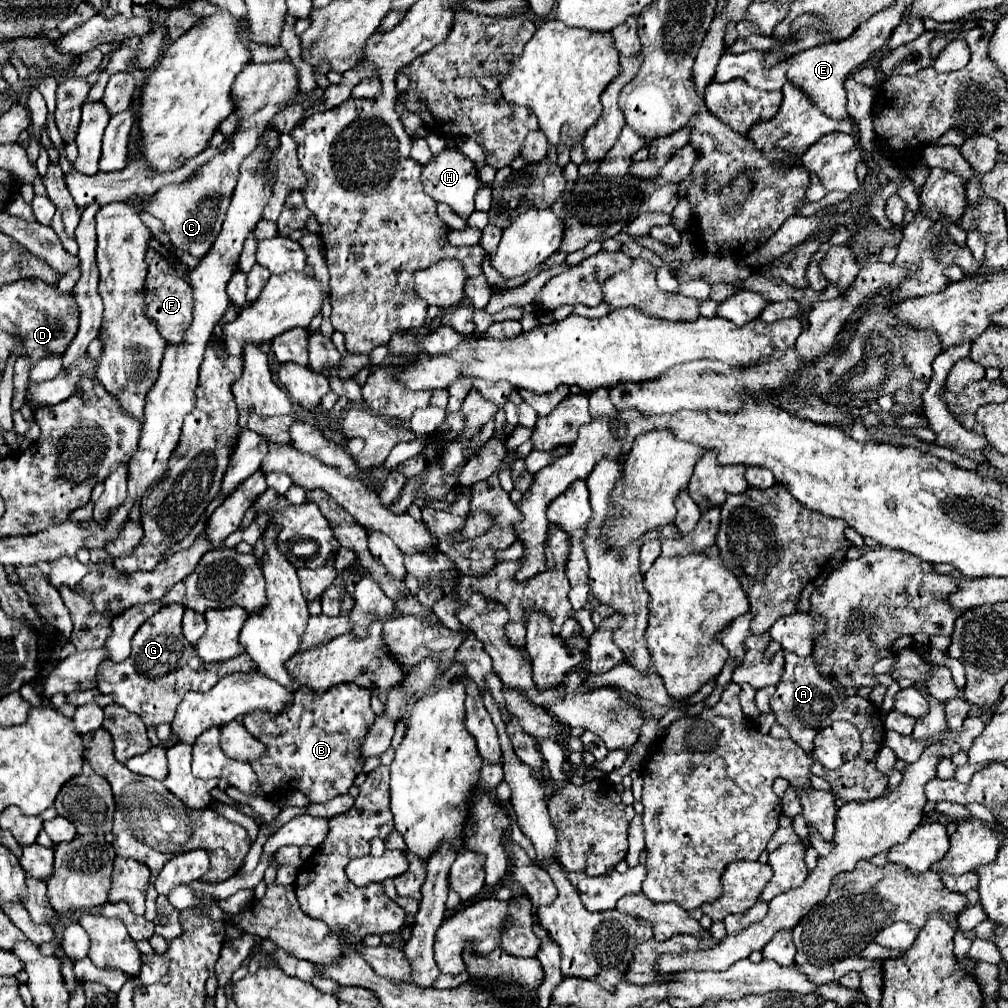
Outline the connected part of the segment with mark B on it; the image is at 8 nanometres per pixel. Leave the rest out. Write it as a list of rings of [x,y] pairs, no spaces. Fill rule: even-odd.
[[[338,684],[332,686],[322,696],[316,696],[310,690],[300,690],[294,694],[292,704],[280,712],[280,714],[268,714],[268,712],[252,712],[244,718],[244,726],[252,736],[256,736],[268,752],[260,756],[260,760],[252,760],[250,766],[256,772],[256,780],[260,784],[260,796],[270,794],[284,794],[290,790],[302,792],[310,802],[324,802],[332,796],[346,794],[350,786],[354,784],[356,776],[362,772],[364,758],[362,758],[362,742],[374,724],[374,712],[370,708],[370,696],[366,688],[360,688],[358,684]]]

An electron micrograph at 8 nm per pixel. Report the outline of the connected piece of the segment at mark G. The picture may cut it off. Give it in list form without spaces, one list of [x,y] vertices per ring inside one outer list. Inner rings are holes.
[[[182,604],[162,606],[138,628],[132,638],[132,654],[124,662],[116,664],[112,660],[104,660],[98,668],[96,688],[102,694],[110,694],[116,704],[138,714],[144,724],[172,724],[176,706],[188,690],[210,690],[226,674],[250,672],[256,668],[256,664],[248,660],[248,654],[240,654],[220,664],[204,664],[196,656],[194,646],[182,634],[182,614]]]

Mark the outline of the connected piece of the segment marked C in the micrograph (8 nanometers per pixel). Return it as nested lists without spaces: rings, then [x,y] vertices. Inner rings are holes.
[[[290,62],[246,64],[246,68],[236,76],[232,84],[232,100],[236,100],[238,126],[230,136],[230,146],[224,148],[224,152],[216,154],[208,164],[200,166],[200,172],[194,172],[186,182],[164,186],[160,192],[140,202],[144,212],[162,220],[164,230],[168,232],[168,238],[172,240],[172,246],[178,252],[188,252],[194,258],[202,258],[212,248],[216,236],[220,234],[242,160],[256,148],[258,138],[268,128],[272,116],[284,110],[296,94],[298,74],[294,64]]]

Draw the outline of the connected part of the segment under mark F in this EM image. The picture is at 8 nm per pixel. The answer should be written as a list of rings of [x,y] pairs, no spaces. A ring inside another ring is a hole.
[[[148,248],[148,278],[144,298],[148,304],[148,316],[156,322],[158,332],[170,344],[178,344],[184,338],[184,332],[192,320],[192,288],[186,280],[176,276],[176,270],[152,248]]]

